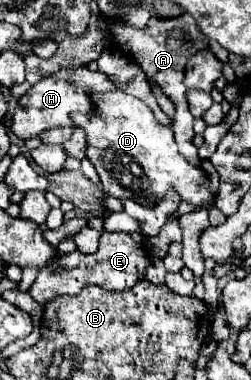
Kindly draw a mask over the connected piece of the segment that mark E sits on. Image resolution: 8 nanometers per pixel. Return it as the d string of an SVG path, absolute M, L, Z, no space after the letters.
M102 231L100 249L96 253L84 255L80 251L74 251L74 253L62 257L62 267L66 267L66 271L60 271L60 273L58 271L56 273L54 271L40 271L36 281L28 289L28 293L34 301L44 305L58 295L78 295L80 289L86 285L100 285L100 287L122 291L122 289L130 289L134 283L138 283L142 279L142 273L144 273L148 263L150 263L148 249L144 245L136 243L128 233Z

